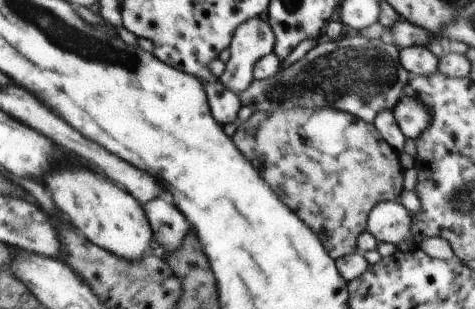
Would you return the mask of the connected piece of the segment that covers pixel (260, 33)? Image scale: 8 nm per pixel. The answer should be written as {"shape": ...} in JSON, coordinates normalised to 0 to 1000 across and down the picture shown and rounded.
{"shape":[[[545,55],[505,78],[480,149],[484,184],[461,246],[465,272],[486,298],[520,291],[535,259],[537,204],[575,172],[577,142],[579,113],[564,68]]]}

